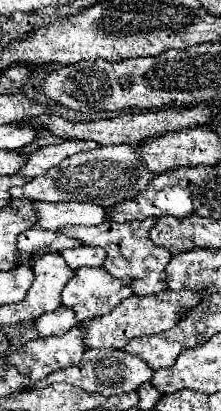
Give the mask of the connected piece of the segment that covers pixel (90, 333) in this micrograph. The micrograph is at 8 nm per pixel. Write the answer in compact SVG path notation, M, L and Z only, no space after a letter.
M159 292L157 296L129 296L111 314L89 320L85 344L87 348L125 348L125 344L139 336L151 336L173 328L181 320L181 312L187 312L199 304L195 292Z

